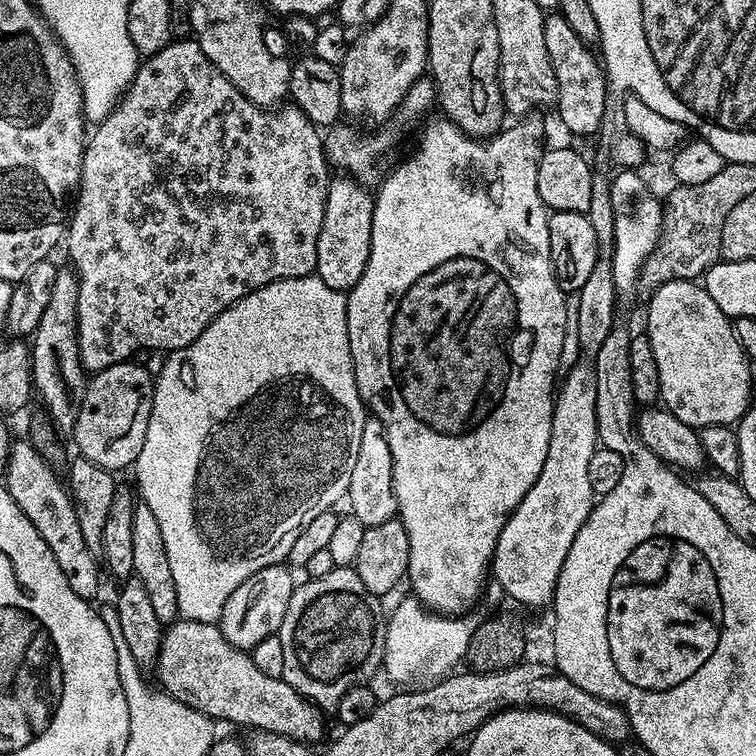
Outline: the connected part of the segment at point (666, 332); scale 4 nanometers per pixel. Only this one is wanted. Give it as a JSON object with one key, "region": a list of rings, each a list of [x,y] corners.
{"region":[[[667,280],[649,296],[652,297],[648,300],[646,335],[654,350],[654,362],[658,362],[663,407],[697,430],[711,424],[735,425],[750,407],[748,399],[752,396],[752,372],[748,369],[748,357],[744,355],[742,346],[738,346],[732,320],[718,310],[718,302],[714,302],[703,283],[696,280]]]}

